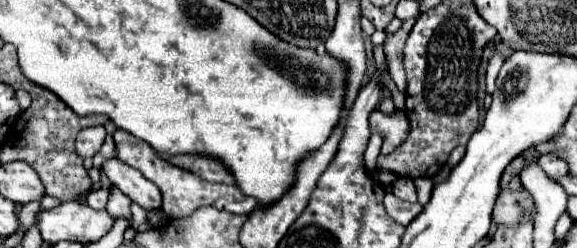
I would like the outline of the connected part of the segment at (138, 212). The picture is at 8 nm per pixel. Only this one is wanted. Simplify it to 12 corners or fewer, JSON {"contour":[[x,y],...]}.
{"contour":[[132,203],[132,229],[148,231],[146,211]]}

